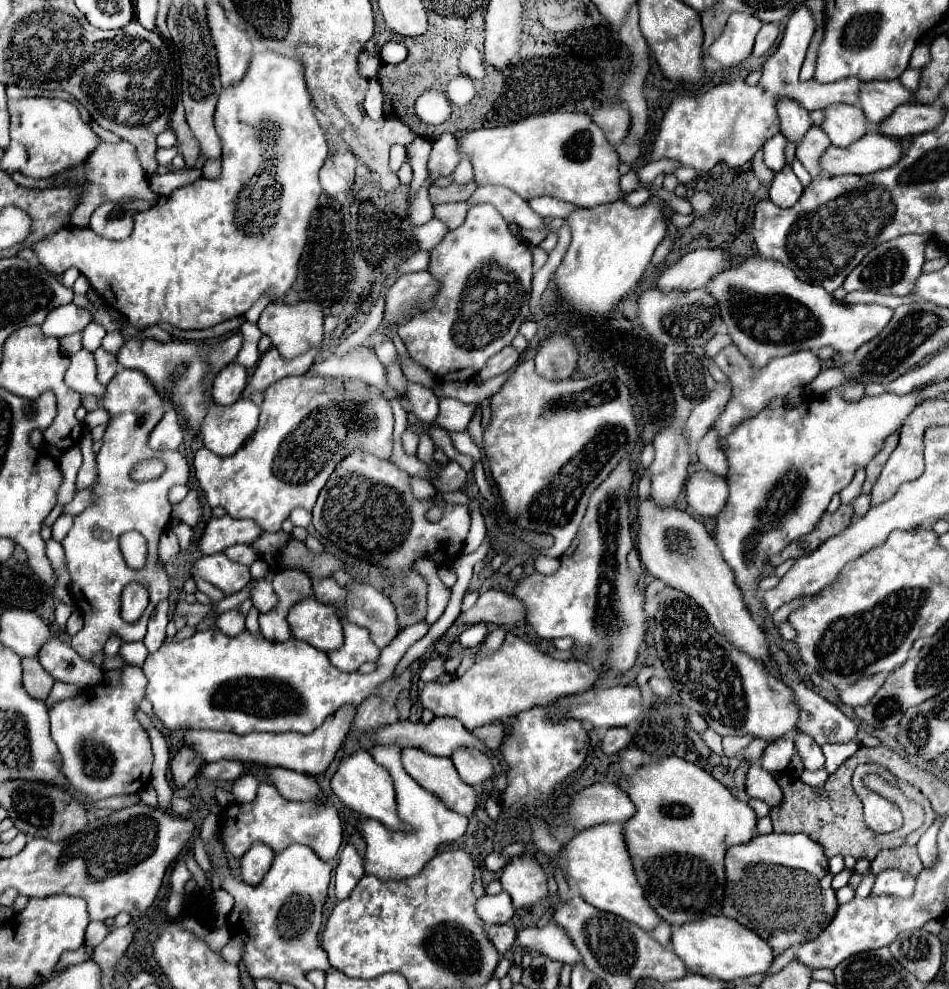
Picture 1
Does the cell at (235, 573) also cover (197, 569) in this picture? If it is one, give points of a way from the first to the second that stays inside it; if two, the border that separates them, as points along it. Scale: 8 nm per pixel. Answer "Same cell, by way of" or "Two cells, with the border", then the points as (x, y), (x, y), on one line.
Same cell, by way of (230, 575)

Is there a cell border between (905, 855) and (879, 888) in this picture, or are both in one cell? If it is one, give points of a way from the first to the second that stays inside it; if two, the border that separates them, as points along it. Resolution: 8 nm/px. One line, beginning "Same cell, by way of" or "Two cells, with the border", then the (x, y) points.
Two cells, with the border (875, 875), (878, 875), (880, 872), (882, 872), (882, 870), (887, 870), (888, 868), (897, 868), (909, 872), (910, 874), (913, 874), (916, 877)

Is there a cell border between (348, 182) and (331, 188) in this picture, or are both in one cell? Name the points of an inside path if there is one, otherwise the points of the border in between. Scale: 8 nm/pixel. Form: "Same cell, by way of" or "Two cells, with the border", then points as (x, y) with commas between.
Same cell, by way of (340, 184)

